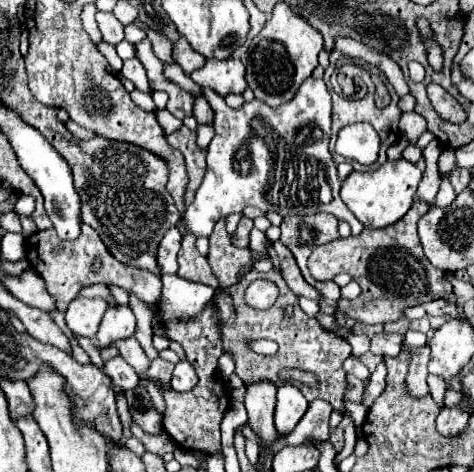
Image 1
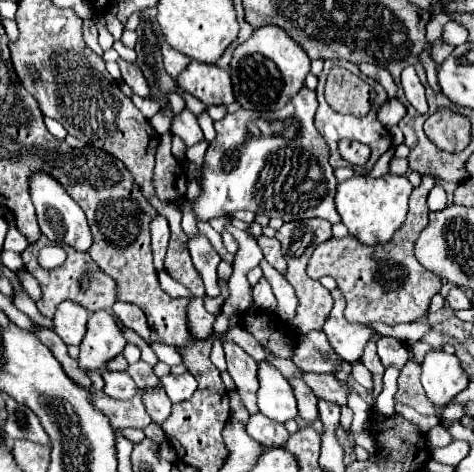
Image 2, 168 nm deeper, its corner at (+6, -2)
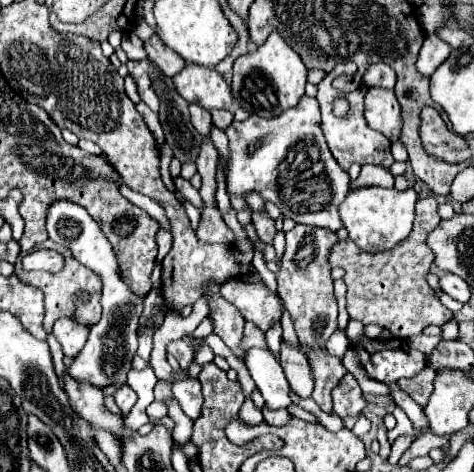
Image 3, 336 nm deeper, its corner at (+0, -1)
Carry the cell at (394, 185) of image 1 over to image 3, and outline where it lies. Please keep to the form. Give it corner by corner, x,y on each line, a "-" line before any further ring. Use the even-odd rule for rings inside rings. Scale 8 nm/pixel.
363,187
349,191
347,199
339,207
339,215
353,243
363,251
377,253
395,247
411,233
411,225
415,217
415,201
417,201
417,193
413,189
397,191
385,187

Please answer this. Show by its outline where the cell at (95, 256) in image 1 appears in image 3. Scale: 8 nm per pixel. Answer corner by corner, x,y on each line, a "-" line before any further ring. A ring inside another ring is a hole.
48,239
43,243
43,248
55,249
57,253
63,255
65,259
65,267
59,271
59,273
41,273
41,271
23,271
22,260
25,257
25,253
20,252
17,257
17,263
15,263
15,275
23,281
23,283
29,283
29,285
35,285
43,291
45,295
45,319
43,319
43,329
47,333
51,333
51,327
57,319
61,317
71,317
75,319
79,325
85,325
85,327
91,327
95,325
95,321
99,321
101,317
101,305
99,305
99,299
101,299
101,279
95,277
95,273
91,273
91,269
79,265
67,247
58,245
51,239

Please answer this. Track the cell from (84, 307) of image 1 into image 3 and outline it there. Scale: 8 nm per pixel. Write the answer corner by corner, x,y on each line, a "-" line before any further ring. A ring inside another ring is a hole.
63,317
63,319
55,321
51,333
61,343
63,355
65,357
75,357
83,349
83,345
87,343
89,329
85,329
83,325
77,325
69,317

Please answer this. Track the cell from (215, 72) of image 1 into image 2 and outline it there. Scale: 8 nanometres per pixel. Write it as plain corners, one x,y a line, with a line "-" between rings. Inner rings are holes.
191,60
191,64
177,78
177,84
207,106
213,104
229,106
231,102
235,102
231,78
217,64
203,64

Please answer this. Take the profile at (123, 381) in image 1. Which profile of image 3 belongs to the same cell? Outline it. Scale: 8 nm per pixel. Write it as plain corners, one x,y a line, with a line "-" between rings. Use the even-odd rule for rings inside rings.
123,385
123,387
115,393
115,403
117,403
117,407
121,409
123,415
127,415
127,413
131,411
131,407
135,405
135,401
137,401
135,391
133,391
129,385

